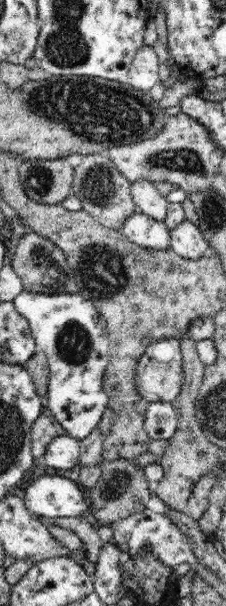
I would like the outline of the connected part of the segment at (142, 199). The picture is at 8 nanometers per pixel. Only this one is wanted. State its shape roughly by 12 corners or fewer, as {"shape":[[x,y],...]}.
{"shape":[[135,180],[137,211],[164,221],[170,203],[154,182]]}

